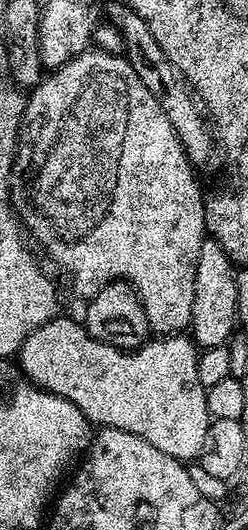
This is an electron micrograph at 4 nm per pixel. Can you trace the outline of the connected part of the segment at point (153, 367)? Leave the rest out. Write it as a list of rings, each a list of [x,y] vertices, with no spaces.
[[[56,315],[49,323],[37,327],[37,331],[33,331],[33,335],[29,335],[25,339],[23,346],[20,347],[17,354],[17,364],[26,377],[28,377],[37,388],[49,391],[53,395],[57,395],[66,401],[72,401],[72,403],[87,416],[87,420],[96,426],[129,431],[141,439],[145,439],[145,443],[153,443],[153,447],[157,447],[157,451],[165,451],[165,455],[173,455],[173,459],[184,463],[191,463],[191,460],[194,462],[208,445],[208,433],[213,420],[211,413],[207,410],[206,388],[201,383],[201,379],[197,379],[197,363],[199,362],[200,350],[197,348],[195,341],[187,335],[167,335],[162,339],[148,340],[147,344],[142,345],[137,351],[128,351],[113,347],[109,343],[101,343],[97,339],[93,339],[93,335],[89,335],[86,324],[79,322],[78,325],[73,318],[63,316],[64,315]]]

